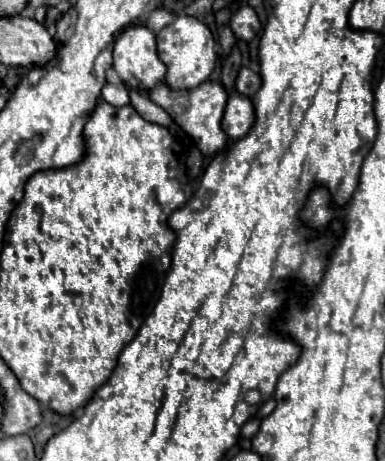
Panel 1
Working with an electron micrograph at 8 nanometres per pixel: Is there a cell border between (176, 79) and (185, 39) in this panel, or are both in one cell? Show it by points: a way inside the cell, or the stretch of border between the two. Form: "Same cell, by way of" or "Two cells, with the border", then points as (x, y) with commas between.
Same cell, by way of (196, 40)

